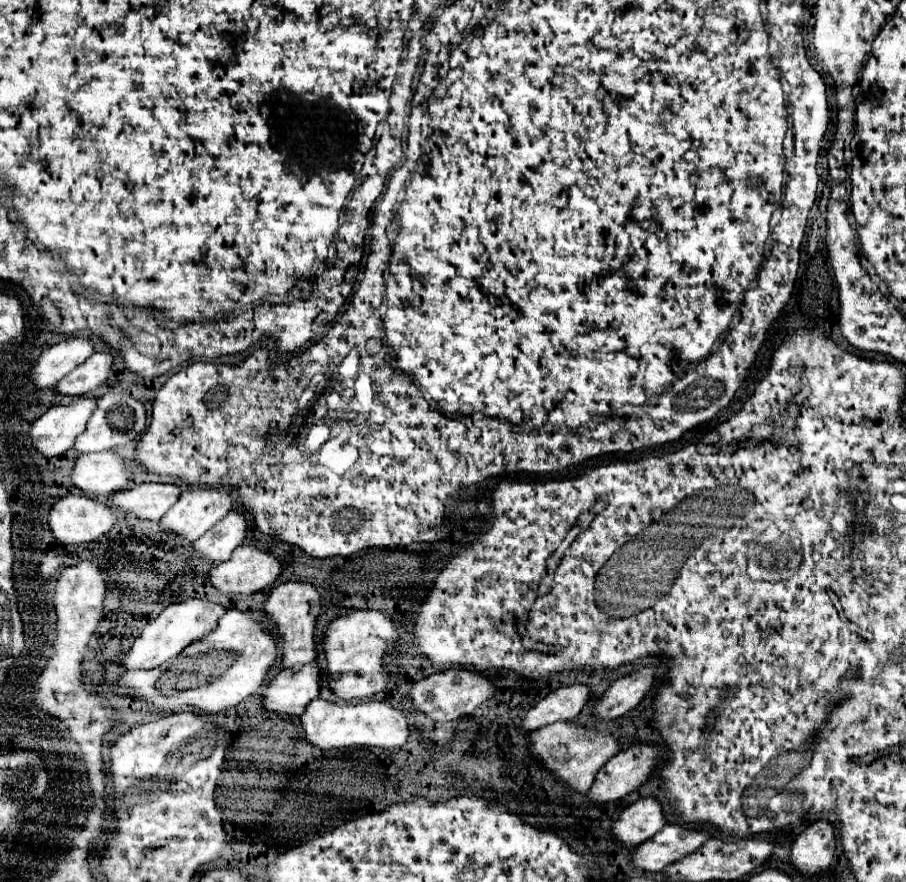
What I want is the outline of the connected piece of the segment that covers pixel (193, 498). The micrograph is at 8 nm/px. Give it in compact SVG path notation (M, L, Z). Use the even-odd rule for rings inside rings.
M186 487L168 515L160 519L160 529L174 533L188 541L196 541L204 531L214 527L218 519L228 515L232 497L228 489L212 487Z

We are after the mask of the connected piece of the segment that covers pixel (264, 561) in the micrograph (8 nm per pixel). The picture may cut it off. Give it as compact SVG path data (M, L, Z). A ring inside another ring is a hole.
M240 545L232 557L208 571L208 581L214 589L226 595L250 595L274 583L282 563L268 551L254 545Z

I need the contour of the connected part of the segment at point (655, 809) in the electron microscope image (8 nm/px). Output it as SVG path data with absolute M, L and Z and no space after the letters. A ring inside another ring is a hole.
M644 797L628 805L620 813L620 817L610 827L610 837L622 847L634 847L640 845L644 839L652 837L662 827L664 815L660 803L652 797Z

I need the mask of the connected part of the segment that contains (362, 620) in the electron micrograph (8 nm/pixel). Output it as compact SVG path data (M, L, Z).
M352 611L328 623L322 637L328 681L326 687L338 695L342 703L372 699L388 685L388 675L382 665L382 657L386 653L382 647L384 643L394 643L398 637L398 627L400 625L394 623L392 617L380 611Z

